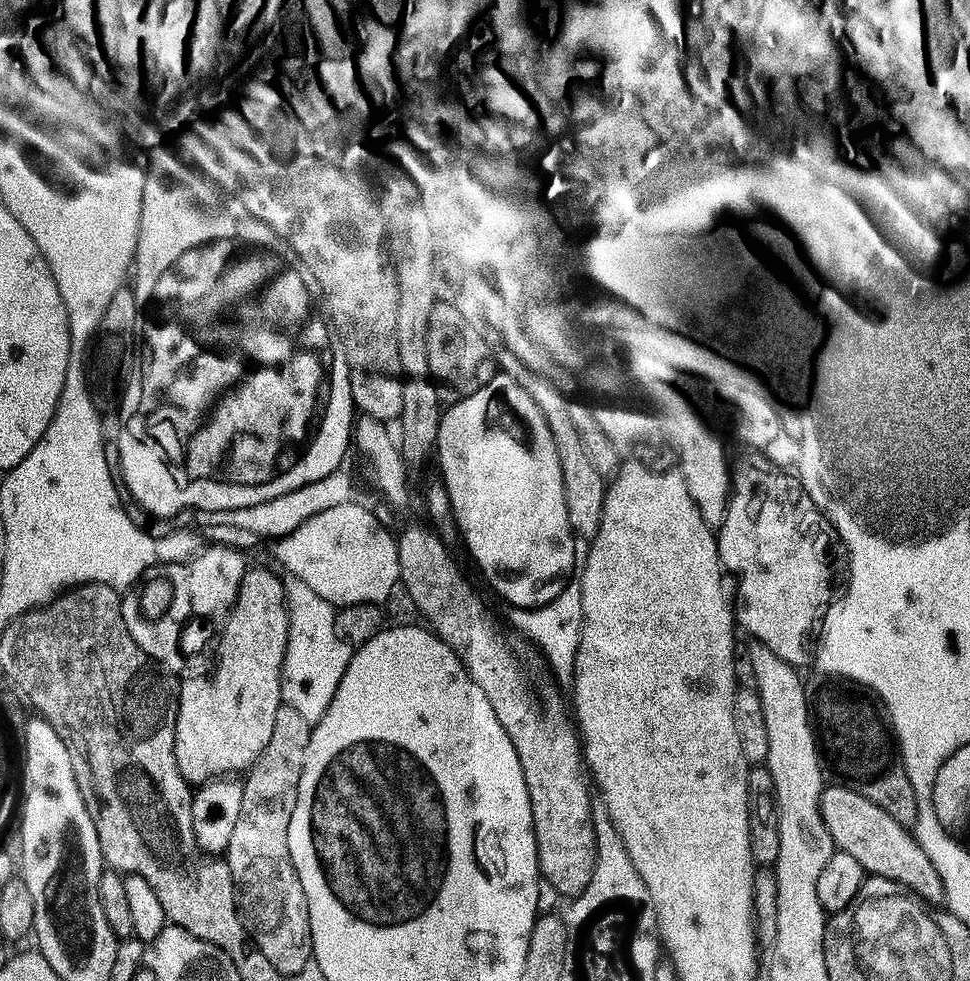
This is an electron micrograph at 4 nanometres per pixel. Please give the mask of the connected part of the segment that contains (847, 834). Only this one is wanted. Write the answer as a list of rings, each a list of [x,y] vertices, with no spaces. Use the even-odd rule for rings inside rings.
[[[825,787],[821,796],[820,813],[830,830],[833,845],[839,851],[851,854],[869,877],[881,876],[884,880],[893,880],[904,887],[901,889],[929,905],[943,905],[946,899],[942,878],[938,870],[934,870],[934,862],[926,858],[926,850],[922,850],[915,835],[905,825],[894,822],[894,818],[890,818],[882,806],[870,802],[870,798],[858,794],[853,788],[839,787]]]

